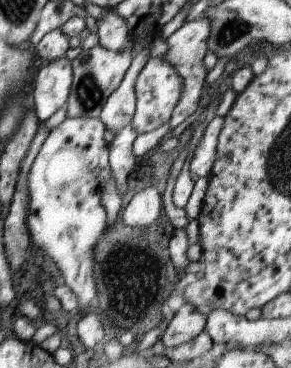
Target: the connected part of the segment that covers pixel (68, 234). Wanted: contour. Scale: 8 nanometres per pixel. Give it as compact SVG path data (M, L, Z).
M65 117L60 125L47 133L27 175L26 225L27 230L30 231L30 241L36 247L44 249L44 253L48 253L50 259L54 259L54 263L60 269L65 286L78 299L78 309L84 309L92 301L92 297L96 295L94 277L92 277L92 265L94 265L92 249L100 239L100 233L104 231L104 208L100 203L100 192L111 176L107 160L107 144L102 138L104 130L104 124L99 117Z

